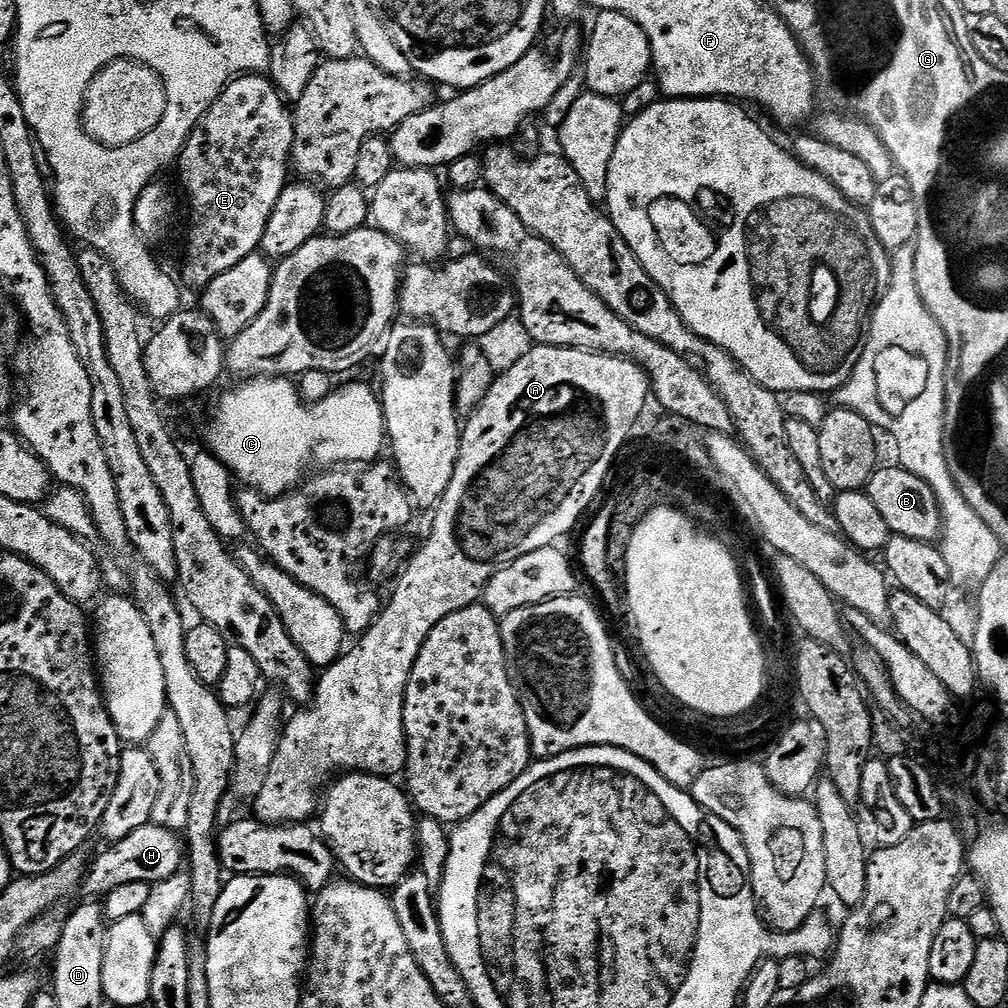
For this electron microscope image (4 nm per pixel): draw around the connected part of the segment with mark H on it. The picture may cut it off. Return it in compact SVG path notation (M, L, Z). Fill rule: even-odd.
M149 822L139 826L116 843L109 843L105 852L97 854L87 866L87 871L79 883L78 892L84 898L104 898L112 890L126 882L144 882L156 885L160 880L168 879L181 871L182 840L175 831L162 825Z

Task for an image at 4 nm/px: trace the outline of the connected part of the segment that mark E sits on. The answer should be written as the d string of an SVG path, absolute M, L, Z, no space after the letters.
M245 74L237 76L224 87L218 99L206 110L206 114L201 116L200 121L194 126L194 130L188 135L188 140L184 144L178 157L180 164L180 184L184 187L184 196L188 199L188 241L184 244L184 280L183 283L196 290L203 290L218 274L226 274L230 266L238 266L242 258L253 255L261 247L264 231L270 222L270 214L282 194L282 190L289 183L288 168L290 172L290 159L292 152L292 142L294 130L292 126L292 112L286 105L285 97L277 91L275 85L264 74Z

